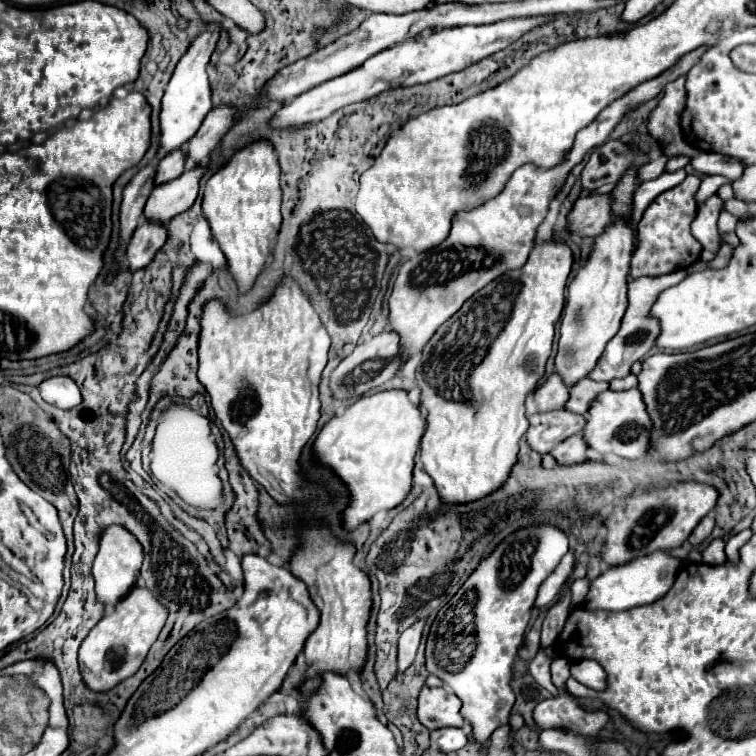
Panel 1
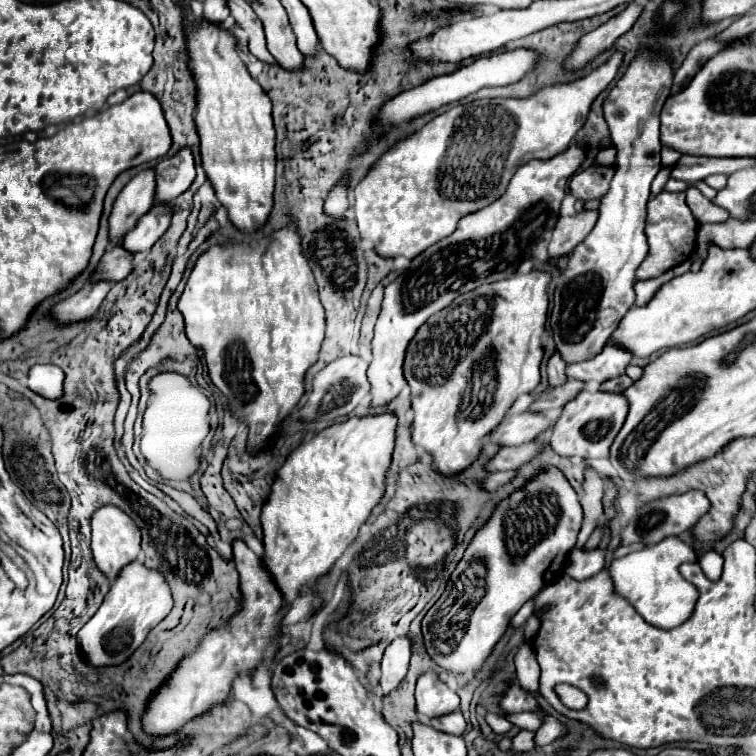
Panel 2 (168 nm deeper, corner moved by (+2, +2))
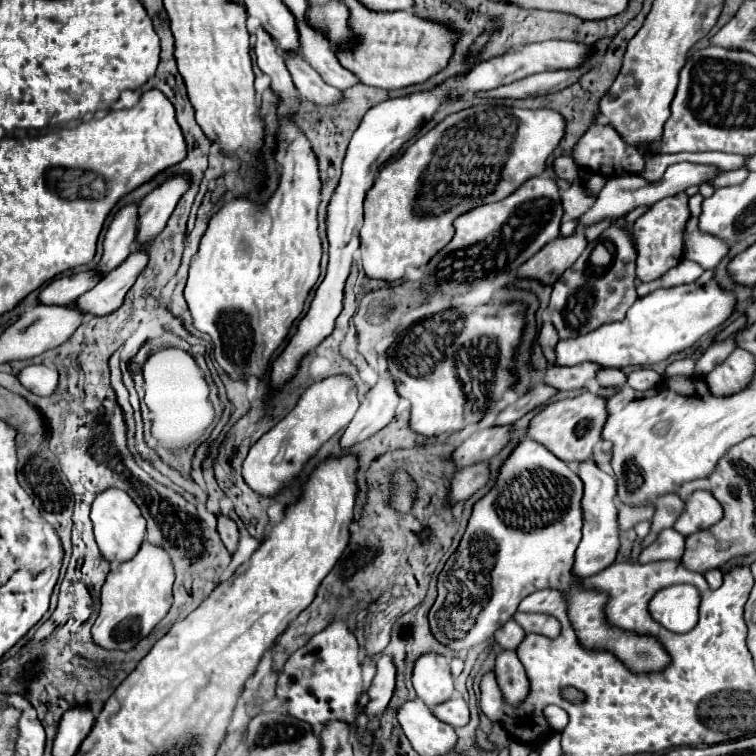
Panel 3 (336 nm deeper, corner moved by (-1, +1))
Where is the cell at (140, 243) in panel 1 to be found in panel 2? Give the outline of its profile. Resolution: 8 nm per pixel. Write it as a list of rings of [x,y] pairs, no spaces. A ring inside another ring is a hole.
[[[115,246],[109,254],[109,250],[105,252],[105,256],[101,258],[101,272],[97,272],[99,278],[103,280],[113,280],[119,282],[123,278],[127,278],[133,270],[133,252],[127,252],[123,246]]]

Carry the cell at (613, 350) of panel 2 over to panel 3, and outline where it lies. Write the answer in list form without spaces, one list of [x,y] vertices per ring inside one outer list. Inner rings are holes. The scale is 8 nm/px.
[[[704,271],[696,283],[688,283],[672,289],[656,289],[654,293],[636,299],[636,303],[628,309],[626,317],[620,323],[608,323],[582,337],[558,341],[558,345],[554,347],[556,349],[554,367],[546,369],[544,383],[552,385],[558,391],[582,389],[590,379],[596,377],[598,365],[624,369],[628,365],[648,367],[660,363],[670,355],[680,353],[686,347],[694,345],[708,331],[720,327],[732,315],[732,309],[734,309],[734,295],[730,291],[720,289],[714,283],[710,271]],[[584,361],[592,361],[592,363],[584,363]],[[556,365],[572,365],[572,367],[556,367]]]

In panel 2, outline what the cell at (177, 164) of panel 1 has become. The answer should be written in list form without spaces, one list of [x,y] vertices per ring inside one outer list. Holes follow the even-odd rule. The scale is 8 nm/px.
[[[141,170],[131,182],[121,190],[113,204],[109,218],[109,238],[123,240],[123,236],[135,226],[139,216],[143,216],[155,202],[155,170]]]

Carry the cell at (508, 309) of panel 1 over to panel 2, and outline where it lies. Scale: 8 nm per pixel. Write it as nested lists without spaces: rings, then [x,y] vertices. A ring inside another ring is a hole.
[[[531,270],[501,282],[483,284],[473,292],[457,296],[451,306],[431,316],[411,340],[403,370],[411,386],[415,412],[413,444],[431,454],[431,466],[435,472],[441,472],[441,476],[455,476],[455,472],[467,470],[481,456],[483,440],[505,420],[513,402],[521,394],[533,392],[539,384],[543,360],[541,334],[545,332],[549,310],[549,282],[549,272]]]

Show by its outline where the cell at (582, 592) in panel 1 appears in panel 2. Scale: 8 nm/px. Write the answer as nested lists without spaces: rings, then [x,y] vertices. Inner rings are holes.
[[[575,548],[569,554],[569,562],[565,572],[575,578],[575,580],[587,580],[591,576],[595,576],[597,572],[601,572],[605,566],[605,550],[591,550],[591,552],[583,552],[581,548]]]

